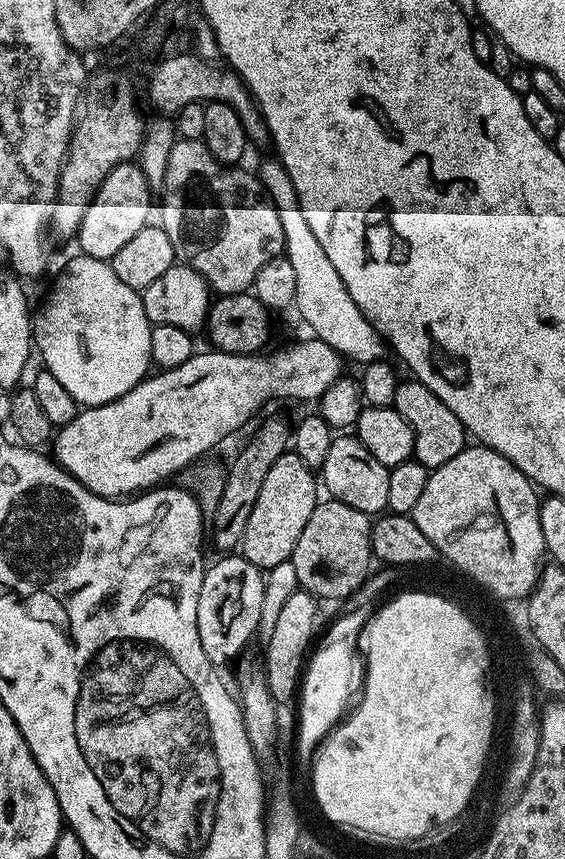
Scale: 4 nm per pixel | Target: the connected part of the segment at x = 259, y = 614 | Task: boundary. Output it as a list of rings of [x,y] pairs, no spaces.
[[[224,554],[216,565],[204,574],[202,594],[198,594],[198,638],[202,638],[202,650],[214,666],[228,664],[248,643],[260,628],[264,616],[265,573],[240,554]]]

